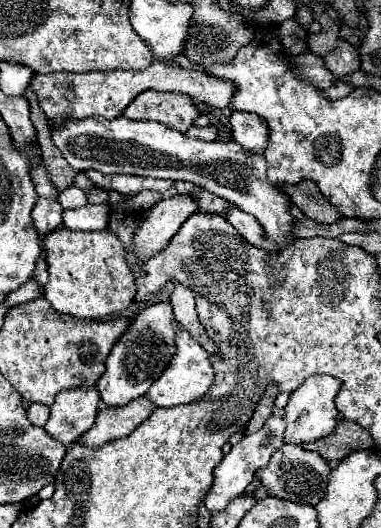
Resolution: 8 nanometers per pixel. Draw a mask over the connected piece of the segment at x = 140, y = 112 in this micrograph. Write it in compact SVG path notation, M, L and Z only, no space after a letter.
M144 91L124 109L122 115L128 119L136 119L136 121L140 119L158 121L170 129L186 133L192 121L200 113L196 111L188 95Z

